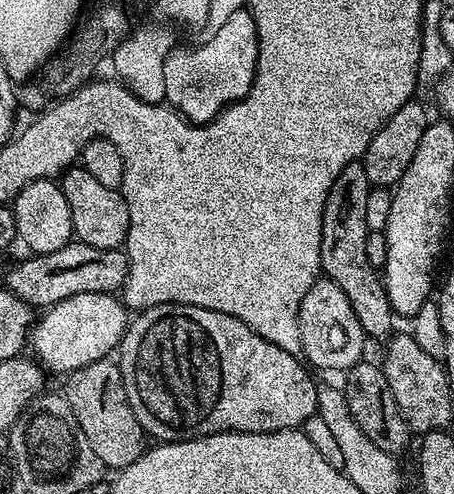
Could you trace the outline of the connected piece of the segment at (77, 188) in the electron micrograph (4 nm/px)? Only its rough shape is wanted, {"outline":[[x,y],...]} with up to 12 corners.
{"outline":[[82,165],[59,176],[72,233],[94,249],[125,246],[130,213]]}

